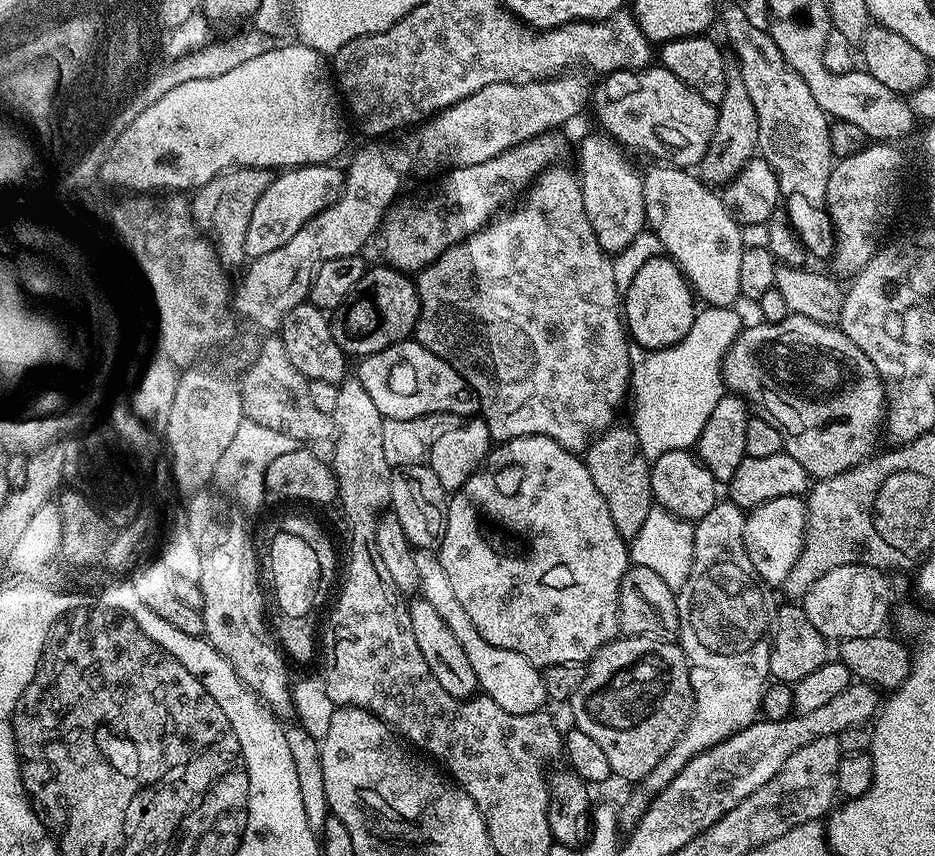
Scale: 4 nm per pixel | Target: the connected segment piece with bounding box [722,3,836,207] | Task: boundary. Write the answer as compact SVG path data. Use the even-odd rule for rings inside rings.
M739 3L732 4L728 9L723 9L722 12L722 24L724 20L724 36L728 39L728 44L732 47L732 52L736 55L734 60L735 67L740 70L740 77L742 82L746 82L746 91L750 94L750 102L754 102L754 110L758 114L758 156L759 159L766 161L769 166L774 170L774 174L778 178L780 183L780 193L785 194L800 194L805 196L805 199L809 203L816 206L823 207L825 205L824 198L826 196L826 186L829 185L830 174L832 173L832 165L835 164L836 157L833 154L832 147L830 146L830 134L831 128L830 118L825 114L818 102L814 99L814 94L810 91L810 86L807 86L806 82L802 81L802 76L796 71L789 69L786 58L782 58L782 50L778 50L778 46L774 42L771 31L759 28L758 26L750 26L750 18L746 18L743 7Z

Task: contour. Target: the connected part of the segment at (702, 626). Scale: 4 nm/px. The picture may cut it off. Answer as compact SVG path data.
M724 498L717 502L710 510L710 514L706 514L701 520L695 521L694 524L694 566L690 570L690 578L686 578L686 586L682 586L678 590L676 597L676 605L678 606L678 618L680 619L680 631L678 633L678 643L684 656L688 660L688 669L690 670L690 682L692 683L692 717L688 719L686 730L682 734L682 738L678 740L670 750L670 754L666 754L666 758L662 758L662 762L658 762L658 766L654 766L654 770L650 770L650 774L639 785L640 788L628 801L625 802L624 808L619 809L619 823L621 825L632 826L639 820L641 814L645 812L648 805L652 802L652 797L657 792L663 790L674 777L679 774L686 762L704 752L708 748L712 748L718 742L722 742L726 738L730 738L734 733L740 732L743 728L749 728L751 724L756 723L762 712L764 703L764 689L770 683L770 650L772 649L772 630L776 627L776 609L778 600L772 597L773 589L766 583L763 578L754 570L754 562L750 562L750 554L746 554L746 512L745 509L739 508L732 503L731 499Z

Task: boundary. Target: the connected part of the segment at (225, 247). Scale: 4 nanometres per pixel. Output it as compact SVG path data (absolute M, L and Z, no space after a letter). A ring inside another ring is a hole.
M235 167L229 168L221 176L216 176L206 186L195 189L190 200L192 216L200 231L216 247L216 253L220 255L220 263L225 269L233 270L232 268L236 267L239 269L245 263L244 247L246 230L250 230L250 214L254 214L254 206L258 206L258 198L266 194L266 186L270 186L272 177L273 173L266 168Z

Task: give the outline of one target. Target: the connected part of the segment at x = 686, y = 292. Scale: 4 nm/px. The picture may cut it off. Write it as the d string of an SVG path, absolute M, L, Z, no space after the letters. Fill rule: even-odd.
M664 254L646 262L634 276L628 292L622 296L626 331L645 350L670 348L686 338L686 334L690 334L690 326L697 311L698 304L687 276L681 271L679 264Z

